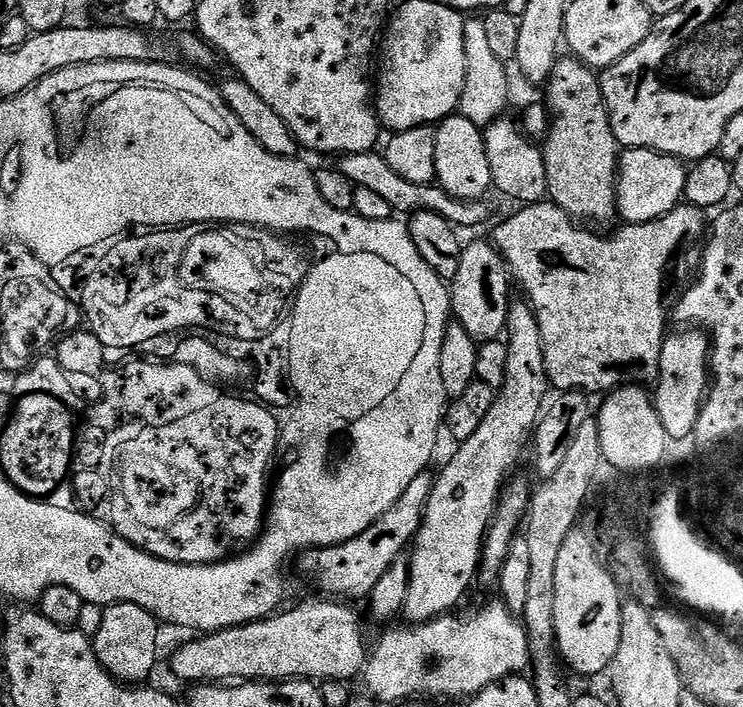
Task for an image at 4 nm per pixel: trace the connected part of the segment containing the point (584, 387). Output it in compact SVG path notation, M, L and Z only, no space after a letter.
M681 202L670 214L645 224L624 224L613 236L600 237L599 231L581 226L557 204L528 204L496 228L494 243L504 257L509 273L524 287L523 295L538 318L546 358L548 383L560 392L607 394L622 382L648 386L660 374L664 332L664 279L672 259L687 240L696 240L706 232L705 213Z

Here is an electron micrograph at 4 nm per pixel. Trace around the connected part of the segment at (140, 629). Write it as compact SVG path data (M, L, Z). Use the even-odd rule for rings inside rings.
M133 603L110 604L104 608L101 629L93 638L95 656L111 676L124 684L143 683L158 660L159 621Z

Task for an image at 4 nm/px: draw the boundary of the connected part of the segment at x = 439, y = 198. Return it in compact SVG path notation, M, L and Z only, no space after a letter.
M373 150L362 154L341 156L338 160L338 167L340 172L346 174L346 178L350 178L350 182L355 184L357 188L371 190L379 194L381 198L386 198L386 202L390 202L393 213L433 212L442 218L446 218L460 230L476 228L479 224L484 224L488 220L488 208L484 200L459 200L450 194L446 194L446 190L442 190L435 183L415 184L414 182L406 182L406 178L400 177L391 168L390 162L384 160L379 151Z

